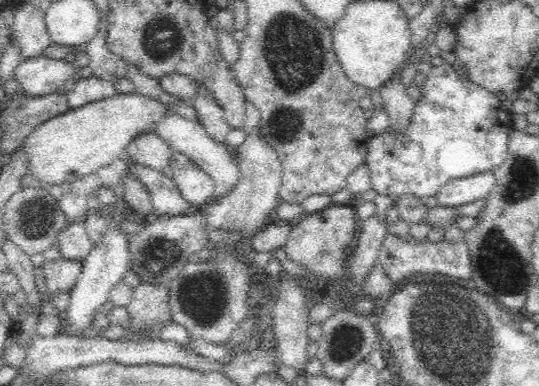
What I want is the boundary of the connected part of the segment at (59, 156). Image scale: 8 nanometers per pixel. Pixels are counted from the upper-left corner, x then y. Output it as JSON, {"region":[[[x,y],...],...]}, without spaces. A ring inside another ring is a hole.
{"region":[[[135,90],[132,92],[132,94],[115,94],[112,95],[110,98],[103,98],[98,99],[96,102],[89,102],[84,103],[84,106],[76,107],[75,109],[69,109],[64,114],[56,115],[54,118],[49,118],[46,120],[46,122],[43,122],[40,126],[37,126],[24,140],[24,147],[26,148],[29,160],[30,160],[30,168],[28,168],[28,178],[36,177],[36,179],[40,179],[39,184],[33,184],[38,185],[42,188],[46,188],[48,184],[50,186],[52,185],[58,185],[60,184],[66,184],[72,182],[76,182],[76,180],[80,180],[84,178],[85,176],[88,176],[89,174],[95,174],[100,168],[106,167],[114,163],[116,160],[119,160],[122,157],[125,157],[127,153],[127,146],[132,142],[132,140],[135,140],[135,138],[138,138],[140,134],[144,134],[144,132],[153,132],[156,130],[156,126],[159,125],[160,122],[164,121],[164,118],[170,114],[170,110],[172,110],[172,106],[170,104],[164,104],[162,100],[144,95],[142,93],[138,93]]]}

